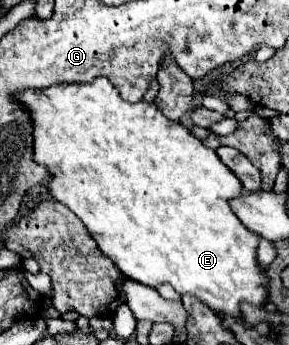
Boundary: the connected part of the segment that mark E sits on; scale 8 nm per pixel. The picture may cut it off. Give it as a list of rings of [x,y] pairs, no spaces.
[[[97,77],[95,83],[89,85],[53,85],[49,89],[29,89],[27,93],[17,95],[17,99],[33,113],[33,131],[35,131],[35,161],[41,165],[47,165],[49,171],[53,173],[53,179],[49,183],[49,191],[51,195],[61,201],[63,205],[67,205],[87,227],[89,235],[97,241],[97,247],[111,257],[111,261],[119,267],[119,271],[123,275],[127,275],[129,279],[147,285],[147,287],[159,287],[163,283],[169,283],[179,295],[195,295],[197,299],[201,299],[211,311],[215,313],[223,313],[227,319],[233,321],[241,321],[241,303],[253,303],[253,305],[265,305],[267,297],[269,297],[269,275],[267,271],[259,265],[257,261],[257,247],[261,241],[261,235],[251,233],[239,219],[237,215],[231,211],[229,201],[233,197],[239,197],[245,189],[239,181],[239,177],[235,177],[233,171],[227,169],[227,165],[221,163],[219,155],[209,149],[201,139],[197,139],[195,135],[191,135],[191,131],[187,127],[183,127],[181,123],[173,123],[169,121],[153,103],[147,101],[139,101],[139,103],[127,103],[119,97],[119,91],[113,87],[113,83],[105,77]]]

